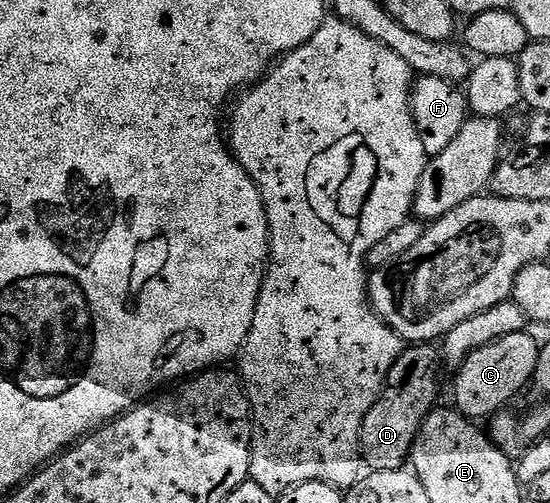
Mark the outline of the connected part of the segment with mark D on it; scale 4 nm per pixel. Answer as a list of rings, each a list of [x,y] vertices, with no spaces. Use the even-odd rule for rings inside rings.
[[[414,343],[403,348],[396,363],[392,363],[392,371],[388,371],[382,393],[362,420],[358,444],[367,470],[375,473],[396,471],[409,462],[414,441],[422,430],[422,422],[439,404],[438,388],[442,385],[442,369],[444,362],[437,344]]]

